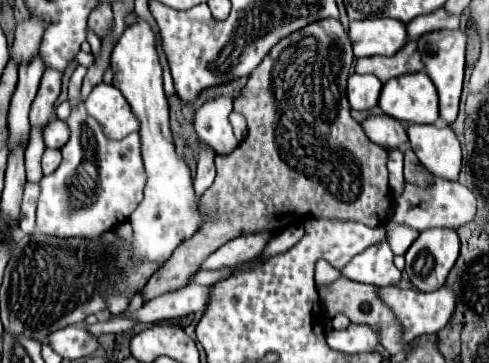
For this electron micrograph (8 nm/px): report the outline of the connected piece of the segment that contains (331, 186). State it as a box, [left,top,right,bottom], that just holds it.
[143,19,391,299]

